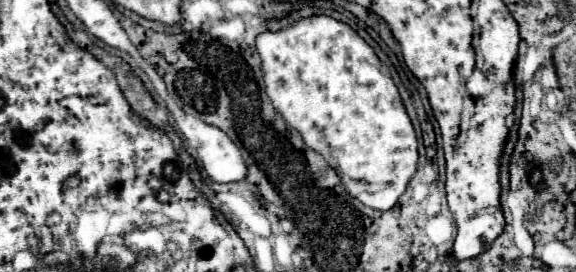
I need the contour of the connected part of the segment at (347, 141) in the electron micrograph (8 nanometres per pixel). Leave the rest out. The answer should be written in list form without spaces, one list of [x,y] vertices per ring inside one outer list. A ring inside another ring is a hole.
[[[312,16],[312,18],[304,18],[304,20],[298,20],[294,26],[286,28],[286,30],[280,30],[280,32],[264,32],[256,38],[256,48],[260,52],[260,58],[262,58],[262,72],[264,72],[264,82],[266,82],[266,94],[270,96],[274,108],[284,116],[284,120],[288,122],[290,128],[298,130],[304,138],[304,142],[316,150],[318,154],[324,156],[324,160],[338,172],[344,188],[348,190],[350,196],[358,198],[362,204],[370,206],[370,208],[376,208],[376,210],[390,210],[398,198],[402,196],[402,192],[406,190],[408,186],[408,180],[414,176],[416,172],[416,162],[418,162],[418,142],[416,142],[416,134],[414,134],[414,128],[410,124],[410,118],[404,110],[404,104],[400,100],[400,94],[398,94],[398,88],[396,84],[392,82],[392,78],[388,74],[382,74],[382,64],[378,60],[378,56],[374,54],[374,50],[344,22],[340,20],[334,20],[330,16]]]

